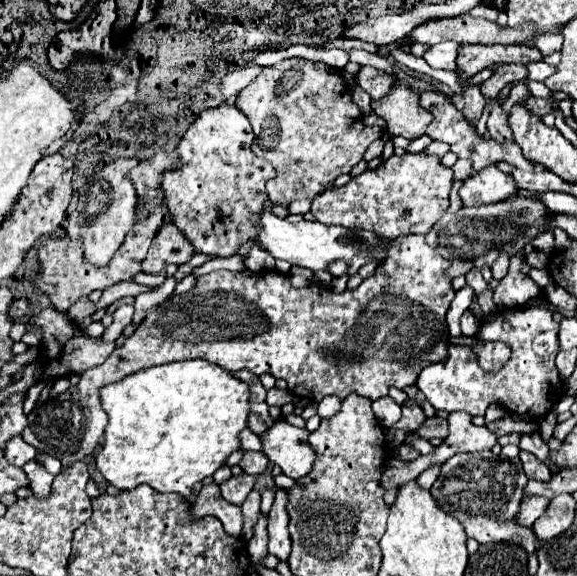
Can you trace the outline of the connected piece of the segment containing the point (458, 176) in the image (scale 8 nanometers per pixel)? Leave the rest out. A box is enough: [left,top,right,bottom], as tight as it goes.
[453,161,471,181]

